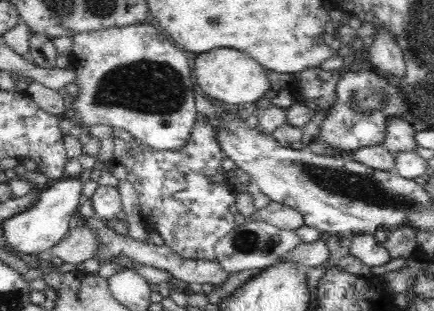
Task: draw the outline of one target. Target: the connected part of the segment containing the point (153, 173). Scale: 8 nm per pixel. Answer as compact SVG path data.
M198 114L190 139L177 150L153 150L140 140L131 142L113 138L112 162L124 165L127 169L127 180L138 193L139 206L143 221L149 230L162 236L164 243L184 259L216 260L215 245L234 227L242 225L245 217L236 207L239 186L224 172L222 158L224 152L216 139L216 128L205 115Z

